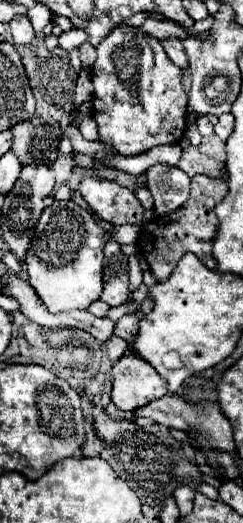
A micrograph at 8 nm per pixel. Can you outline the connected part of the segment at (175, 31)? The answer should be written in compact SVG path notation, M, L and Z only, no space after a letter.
M151 16L139 26L139 30L141 30L143 34L149 34L149 36L157 38L157 40L161 40L163 36L183 38L183 36L187 34L179 24L173 24L173 22L167 22L167 20L155 20L155 18L151 18Z

